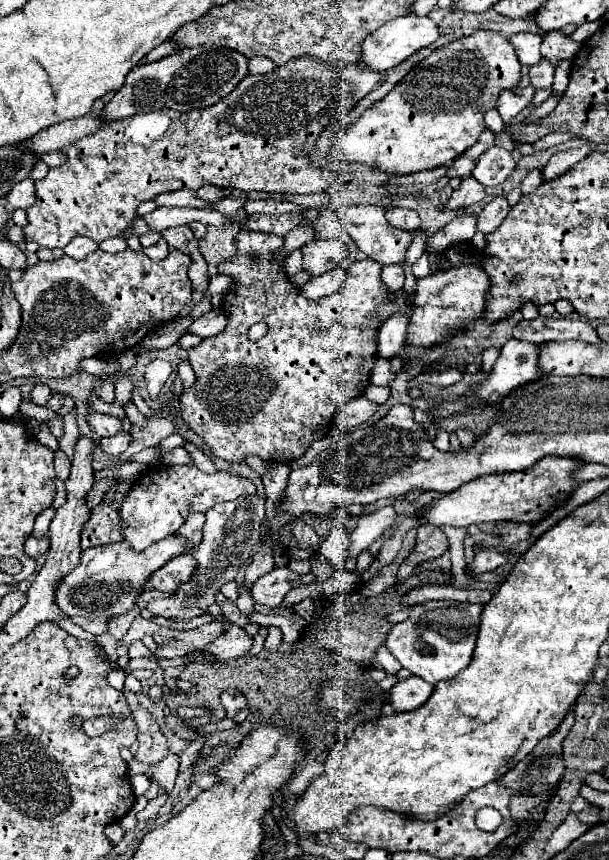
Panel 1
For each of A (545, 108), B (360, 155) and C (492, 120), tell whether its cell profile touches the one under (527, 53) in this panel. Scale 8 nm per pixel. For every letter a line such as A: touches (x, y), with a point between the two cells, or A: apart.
A: apart
B: touches (514, 51)
C: apart

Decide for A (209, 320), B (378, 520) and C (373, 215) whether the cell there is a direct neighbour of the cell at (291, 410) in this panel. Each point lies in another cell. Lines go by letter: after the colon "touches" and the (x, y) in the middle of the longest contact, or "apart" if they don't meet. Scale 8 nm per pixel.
A: touches (220, 329)
B: apart
C: touches (375, 260)

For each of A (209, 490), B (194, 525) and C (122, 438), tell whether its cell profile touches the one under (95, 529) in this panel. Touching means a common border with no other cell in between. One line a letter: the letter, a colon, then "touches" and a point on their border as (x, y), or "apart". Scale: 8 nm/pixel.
A: touches (123, 521)
B: apart
C: apart

